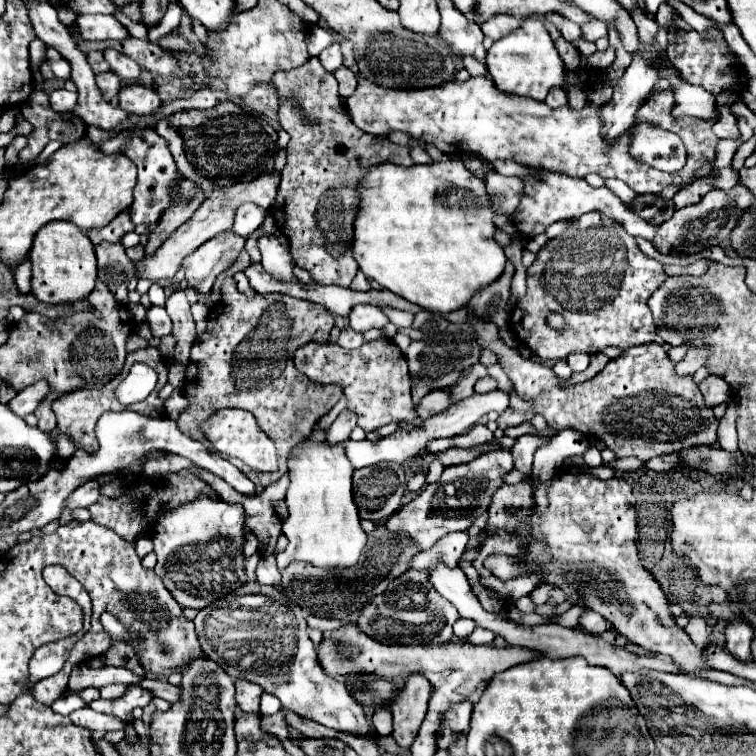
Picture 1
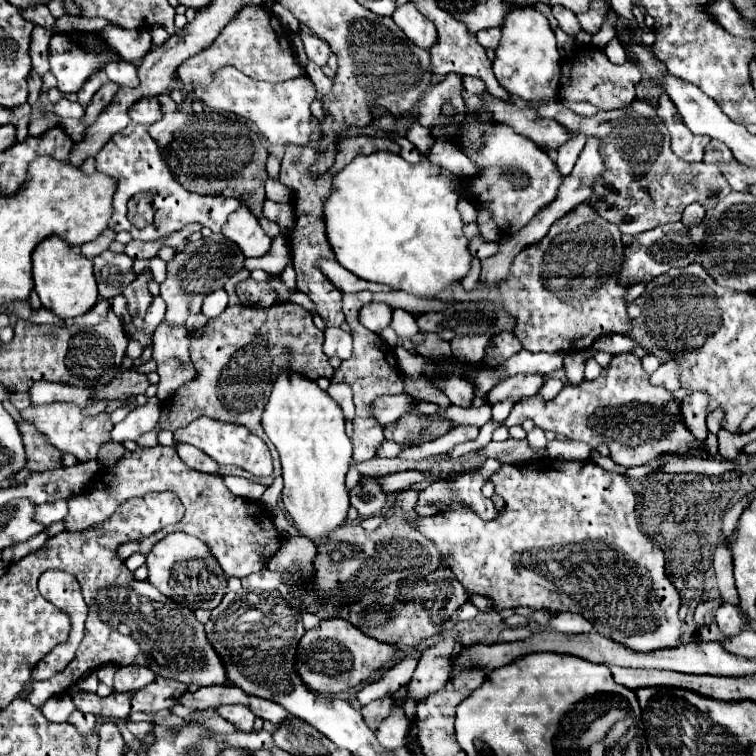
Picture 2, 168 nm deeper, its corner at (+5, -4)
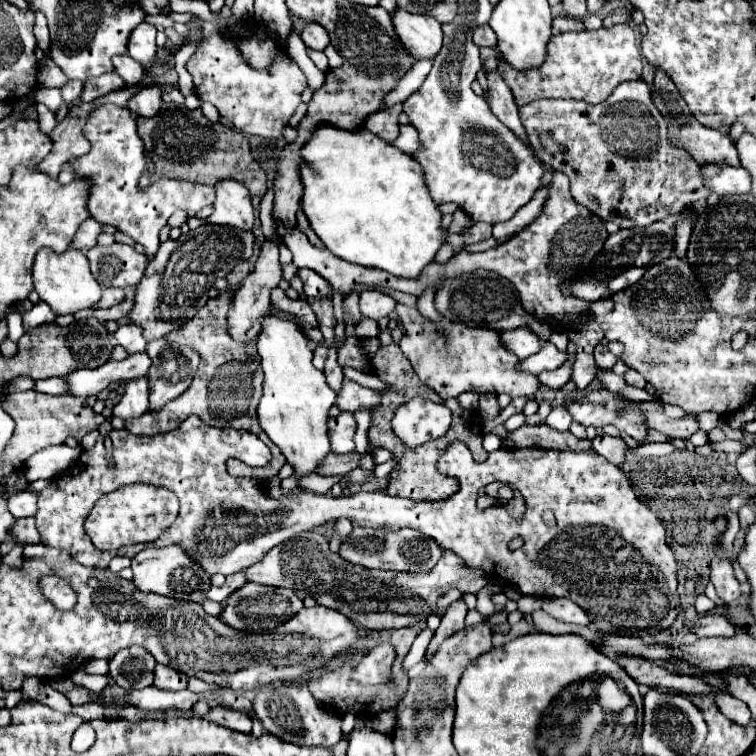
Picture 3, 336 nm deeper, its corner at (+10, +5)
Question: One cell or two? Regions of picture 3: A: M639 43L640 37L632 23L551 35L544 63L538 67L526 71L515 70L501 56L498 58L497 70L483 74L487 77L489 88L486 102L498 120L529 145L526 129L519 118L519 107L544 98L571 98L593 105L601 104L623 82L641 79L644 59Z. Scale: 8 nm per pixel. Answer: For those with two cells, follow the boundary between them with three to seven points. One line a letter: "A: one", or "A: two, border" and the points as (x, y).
A: two, border (497, 70), (509, 89), (518, 107)

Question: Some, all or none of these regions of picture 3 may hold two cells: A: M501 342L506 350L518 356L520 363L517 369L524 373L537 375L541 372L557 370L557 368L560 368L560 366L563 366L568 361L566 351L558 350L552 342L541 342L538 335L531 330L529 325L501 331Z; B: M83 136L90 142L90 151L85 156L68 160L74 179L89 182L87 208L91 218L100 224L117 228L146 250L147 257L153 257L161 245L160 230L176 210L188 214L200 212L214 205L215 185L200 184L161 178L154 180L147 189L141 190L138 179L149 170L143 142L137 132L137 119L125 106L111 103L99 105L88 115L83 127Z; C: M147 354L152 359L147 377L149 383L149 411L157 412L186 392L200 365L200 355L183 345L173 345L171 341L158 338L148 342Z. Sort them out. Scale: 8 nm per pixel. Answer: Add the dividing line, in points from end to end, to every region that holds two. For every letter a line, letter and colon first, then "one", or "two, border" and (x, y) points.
A: two, border (542, 342), (539, 350), (520, 361)
B: one
C: one

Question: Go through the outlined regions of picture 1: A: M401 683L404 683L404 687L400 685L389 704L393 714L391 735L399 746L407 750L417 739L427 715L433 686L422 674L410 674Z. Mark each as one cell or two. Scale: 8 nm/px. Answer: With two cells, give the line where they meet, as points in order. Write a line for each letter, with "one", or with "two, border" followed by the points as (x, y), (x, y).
A: one

